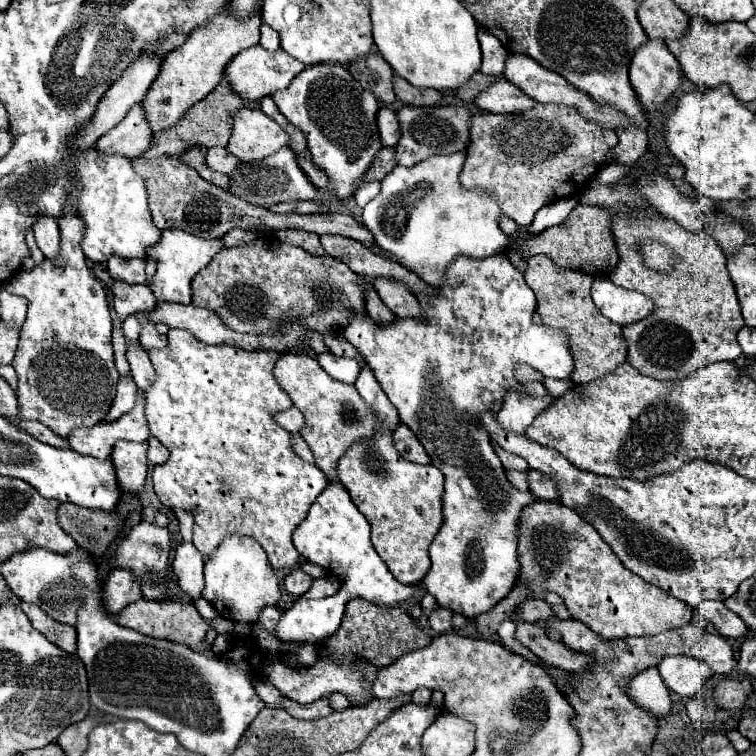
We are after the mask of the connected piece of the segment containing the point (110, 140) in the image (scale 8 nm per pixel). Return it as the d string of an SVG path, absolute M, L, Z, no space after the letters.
M141 104L133 106L131 112L115 128L111 128L103 138L97 140L95 148L103 154L117 154L125 158L137 158L149 148L153 132L145 120Z

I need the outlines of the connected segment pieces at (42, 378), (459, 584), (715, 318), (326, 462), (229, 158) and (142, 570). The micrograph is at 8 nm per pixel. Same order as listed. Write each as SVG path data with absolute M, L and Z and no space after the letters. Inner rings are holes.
M73 206L65 208L59 218L59 254L55 260L43 260L37 268L29 272L17 272L9 278L3 288L11 294L25 296L29 300L29 312L25 320L25 328L21 330L19 348L13 360L13 368L19 376L17 400L19 414L23 420L37 420L49 426L59 436L67 438L73 428L93 426L105 420L117 388L117 368L113 362L113 346L111 346L111 316L107 306L107 294L101 282L91 274L87 266L87 258L83 254L81 242L85 234L85 224Z
M495 254L483 260L459 256L447 270L445 284L437 288L435 296L417 296L421 306L417 318L395 318L391 324L375 324L371 316L357 314L339 332L361 352L365 364L371 366L383 392L397 408L399 420L419 438L431 464L445 474L443 524L429 548L431 568L423 578L423 586L439 606L457 614L479 616L491 610L505 598L509 588L515 586L519 574L519 514L523 506L531 504L535 498L531 492L513 488L505 478L503 464L495 454L485 428L481 424L477 426L477 418L483 412L493 410L493 402L503 400L511 390L529 396L515 380L517 364L529 364L547 378L569 378L573 372L573 358L561 330L533 324L535 294L523 280L523 272L519 272L505 254Z
M627 182L613 186L591 186L583 192L581 204L597 204L617 208L619 216L613 222L613 234L619 250L619 264L611 282L649 296L655 304L653 312L629 326L623 326L627 342L627 362L643 376L657 380L677 380L697 372L713 362L733 362L741 354L735 334L745 326L741 306L733 282L725 268L725 254L719 244L703 234L681 228L677 222L665 220L657 210L641 200ZM645 240L659 242L673 252L671 272L657 272L643 264L641 244Z
M283 354L275 364L275 378L281 388L291 396L293 406L297 406L305 416L305 426L301 428L301 436L309 444L315 454L315 464L327 474L331 482L339 480L335 472L337 460L345 454L345 450L361 440L375 436L379 428L377 412L373 412L365 400L361 400L355 386L333 380L315 358L307 354Z
M211 148L207 150L207 164L221 174L233 174L241 160L237 160L237 156L229 154L225 148Z
M145 506L145 518L125 536L125 540L117 546L115 552L115 560L111 562L113 568L129 568L133 570L135 578L141 584L143 596L149 600L163 600L163 598L189 598L181 592L181 588L177 588L177 580L173 580L173 570L167 566L169 560L169 548L171 548L171 540L169 540L169 532L163 526L153 524L151 514L157 514L157 508L153 506Z

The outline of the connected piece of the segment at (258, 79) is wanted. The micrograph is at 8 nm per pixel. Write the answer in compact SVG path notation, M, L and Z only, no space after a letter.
M257 44L257 46L249 48L249 50L239 52L239 54L225 66L223 78L227 80L229 88L231 88L237 96L241 96L243 100L255 102L255 100L259 100L259 98L263 98L263 96L271 96L273 92L287 88L287 86L291 84L291 80L293 80L303 68L305 68L305 66L303 66L299 60L291 58L287 52L283 52L283 50L267 52L263 46Z

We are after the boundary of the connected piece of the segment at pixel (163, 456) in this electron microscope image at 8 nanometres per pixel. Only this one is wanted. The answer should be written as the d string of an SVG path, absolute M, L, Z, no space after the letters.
M149 438L147 440L147 458L149 458L149 462L151 464L163 464L167 458L169 458L169 452L167 452L167 448L157 440L157 438Z

